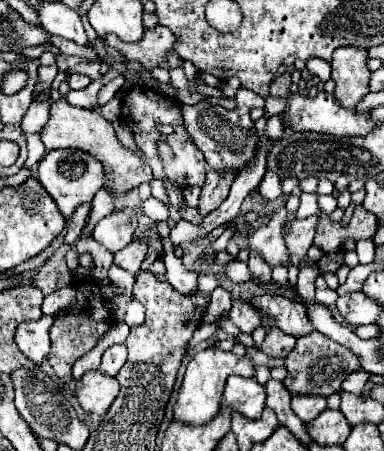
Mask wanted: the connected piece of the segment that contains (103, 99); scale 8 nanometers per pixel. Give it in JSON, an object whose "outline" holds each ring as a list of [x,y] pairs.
{"outline":[[[118,75],[116,79],[112,79],[110,83],[106,83],[102,89],[100,89],[100,93],[98,93],[98,103],[100,105],[106,105],[110,99],[114,99],[114,95],[120,91],[120,87],[124,85],[124,77],[122,75]]]}

